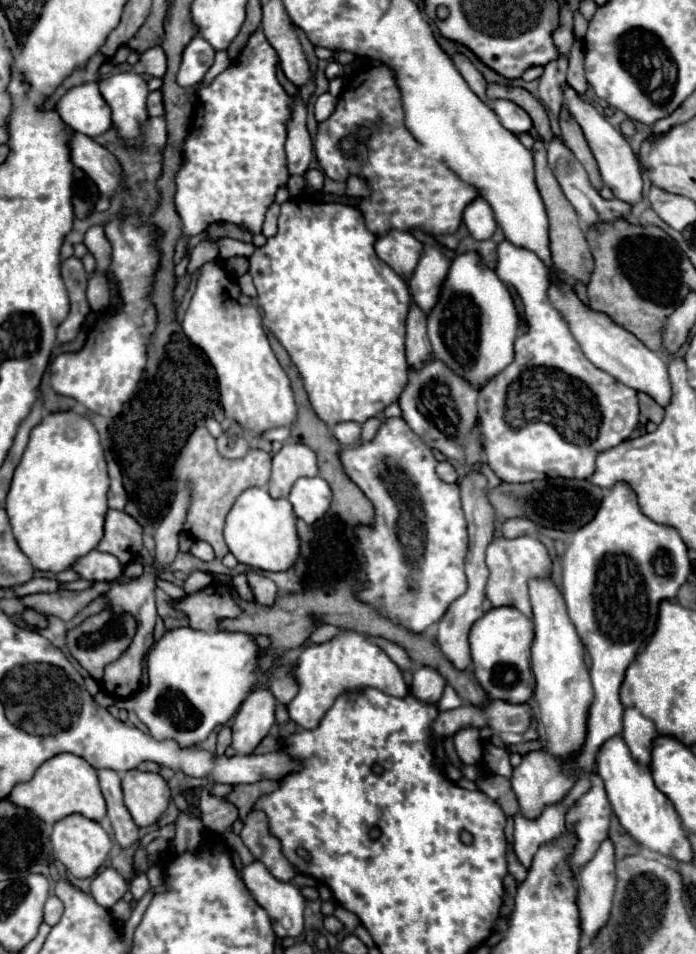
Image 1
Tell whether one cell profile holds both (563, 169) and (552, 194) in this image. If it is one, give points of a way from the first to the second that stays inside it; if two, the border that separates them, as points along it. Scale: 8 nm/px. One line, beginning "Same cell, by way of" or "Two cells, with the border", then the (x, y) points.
Two cells, with the border (547, 147), (548, 167), (551, 167), (553, 174), (559, 181), (560, 187), (563, 189), (564, 195), (567, 196), (575, 210)

